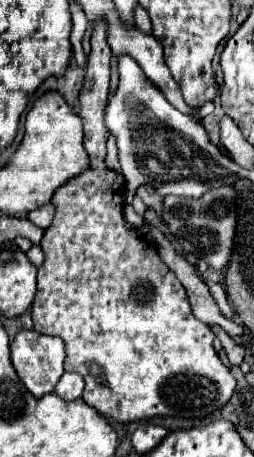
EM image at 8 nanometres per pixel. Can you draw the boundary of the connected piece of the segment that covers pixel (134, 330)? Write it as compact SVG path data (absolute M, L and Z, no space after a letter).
M96 23L94 25L94 33L92 33L92 51L88 55L88 63L86 63L86 77L84 77L84 85L82 85L82 91L80 91L80 105L78 105L78 115L82 117L84 121L84 147L86 147L86 153L88 153L88 159L90 159L90 169L80 173L80 175L74 175L70 181L66 181L64 185L60 185L50 203L56 207L56 215L50 223L50 227L44 231L44 237L42 237L42 251L44 251L44 263L42 267L38 267L38 291L36 291L36 297L34 297L34 303L32 303L32 321L34 321L34 331L38 333L44 333L44 335L58 335L62 341L64 341L64 347L66 347L66 371L72 371L72 373L80 373L86 381L86 387L84 387L84 395L82 399L94 407L98 413L106 415L106 417L112 417L120 423L128 423L128 421L138 421L138 419L144 419L144 417L154 417L154 415L178 415L178 417L186 417L186 419L206 419L206 417L212 417L218 409L222 409L228 399L232 397L234 393L234 387L236 387L236 379L232 377L230 369L224 367L224 363L220 361L218 353L214 351L212 347L212 341L214 341L214 331L210 325L198 321L192 313L192 307L190 307L190 301L188 301L188 295L186 295L186 289L182 287L182 283L176 279L176 275L164 265L164 261L160 259L158 255L158 249L148 243L142 235L138 235L138 231L134 229L128 229L126 227L126 221L124 221L124 191L126 191L126 181L124 181L124 175L122 173L116 173L112 169L106 167L104 163L104 157L106 157L106 141L110 137L110 131L104 123L104 111L106 111L106 103L108 103L108 81L110 81L110 57L112 57L112 51L110 51L110 45L106 43L106 23L100 25Z

